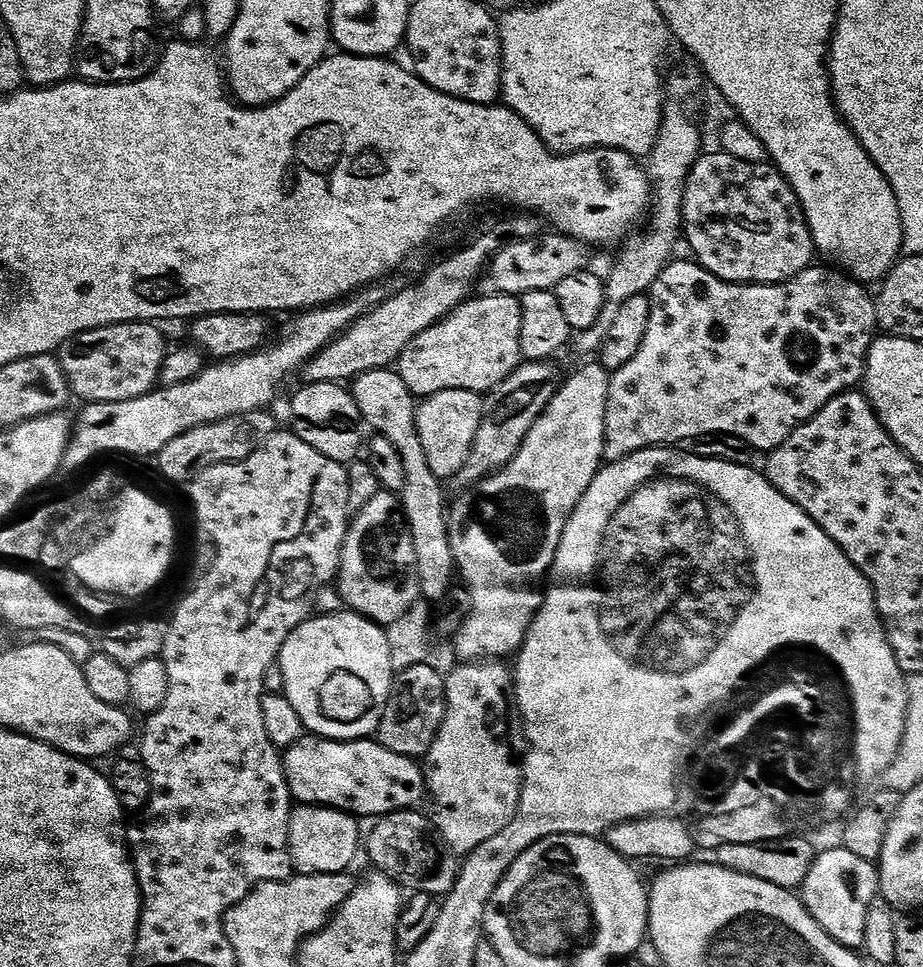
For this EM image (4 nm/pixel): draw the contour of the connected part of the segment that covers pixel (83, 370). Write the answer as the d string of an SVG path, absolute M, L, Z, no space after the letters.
M152 322L135 324L111 324L105 328L86 330L74 338L70 338L60 347L58 359L68 379L68 386L73 397L81 396L81 401L93 404L106 402L126 402L139 396L147 396L157 387L162 362L168 355L169 345L164 345L164 336L157 325Z

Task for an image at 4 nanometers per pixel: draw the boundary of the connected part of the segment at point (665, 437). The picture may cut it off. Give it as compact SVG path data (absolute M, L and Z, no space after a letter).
M673 259L672 263L667 264L662 270L662 274L658 274L658 278L654 282L650 293L650 326L646 326L646 338L642 338L642 347L639 348L638 354L634 354L634 358L630 358L630 362L626 362L626 366L622 366L622 370L611 373L608 381L608 401L606 402L606 430L604 431L604 460L611 462L621 460L635 452L641 452L647 448L662 448L665 446L678 446L686 438L698 438L706 434L734 434L738 438L746 438L746 442L750 442L750 446L758 446L758 450L771 454L775 448L782 446L782 442L786 442L786 438L790 438L790 434L798 426L802 426L814 414L818 414L818 410L822 410L822 406L826 406L826 402L833 400L835 396L840 396L843 392L855 389L857 385L864 379L864 363L868 357L868 351L873 340L878 335L876 327L876 302L873 293L868 293L869 289L861 284L859 280L852 279L851 276L839 271L833 270L831 267L819 268L813 266L807 268L802 274L798 274L794 278L790 278L781 284L731 284L722 278L718 278L714 274L710 274L710 270L706 270L695 259L688 260Z

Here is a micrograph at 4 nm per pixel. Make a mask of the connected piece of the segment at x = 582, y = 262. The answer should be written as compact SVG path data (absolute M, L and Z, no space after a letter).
M544 230L539 234L519 237L504 244L502 250L498 250L494 258L490 258L480 276L480 281L476 283L475 291L482 296L517 298L534 290L551 292L556 289L558 282L570 278L570 274L578 274L589 267L588 252L589 245L555 230Z

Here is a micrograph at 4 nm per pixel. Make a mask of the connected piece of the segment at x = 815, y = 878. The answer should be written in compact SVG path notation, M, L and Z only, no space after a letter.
M842 846L821 851L810 866L804 883L798 889L798 895L804 901L804 908L844 948L860 950L866 938L866 914L870 906L878 899L880 874L877 865L866 858L850 854Z

